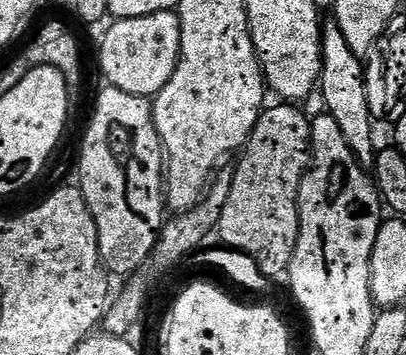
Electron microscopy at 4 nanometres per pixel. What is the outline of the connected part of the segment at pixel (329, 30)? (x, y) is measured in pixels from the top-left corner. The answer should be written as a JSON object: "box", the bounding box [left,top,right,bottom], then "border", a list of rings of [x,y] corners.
{"box":[320,21,376,169],"border":[[[330,21],[322,29],[322,77],[320,90],[324,93],[326,110],[340,125],[344,141],[352,149],[363,167],[370,169],[374,165],[376,146],[374,147],[374,127],[376,120],[370,115],[368,107],[368,89],[366,88],[366,69],[364,59],[352,51],[340,25]]]}

